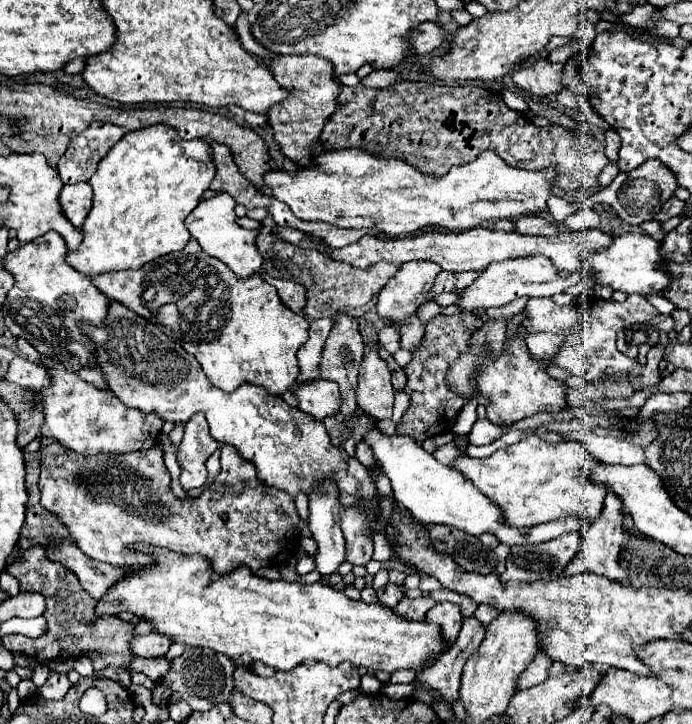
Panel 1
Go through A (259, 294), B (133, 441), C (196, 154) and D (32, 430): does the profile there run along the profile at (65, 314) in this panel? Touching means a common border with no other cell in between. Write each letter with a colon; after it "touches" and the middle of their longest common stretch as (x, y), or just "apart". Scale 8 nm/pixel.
A: touches (99, 290)
B: touches (53, 358)
C: touches (74, 268)
D: apart

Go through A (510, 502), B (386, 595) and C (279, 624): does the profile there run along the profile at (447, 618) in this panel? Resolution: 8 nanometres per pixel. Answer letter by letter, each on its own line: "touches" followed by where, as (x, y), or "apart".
A: apart
B: apart
C: touches (439, 631)

